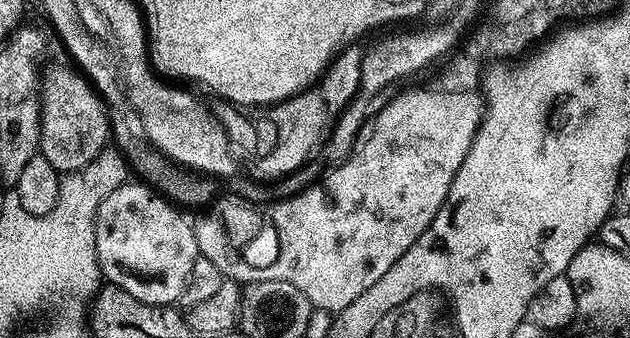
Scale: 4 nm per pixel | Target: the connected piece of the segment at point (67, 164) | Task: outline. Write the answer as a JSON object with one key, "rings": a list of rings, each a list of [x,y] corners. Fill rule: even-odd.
{"rings":[[[52,62],[45,70],[43,67],[38,78],[39,153],[44,154],[46,160],[50,160],[50,164],[54,164],[54,168],[61,172],[80,170],[105,149],[110,138],[110,118],[106,110],[104,114],[104,106],[100,103],[98,96],[100,94],[79,69],[69,66],[63,66],[60,62]]]}

